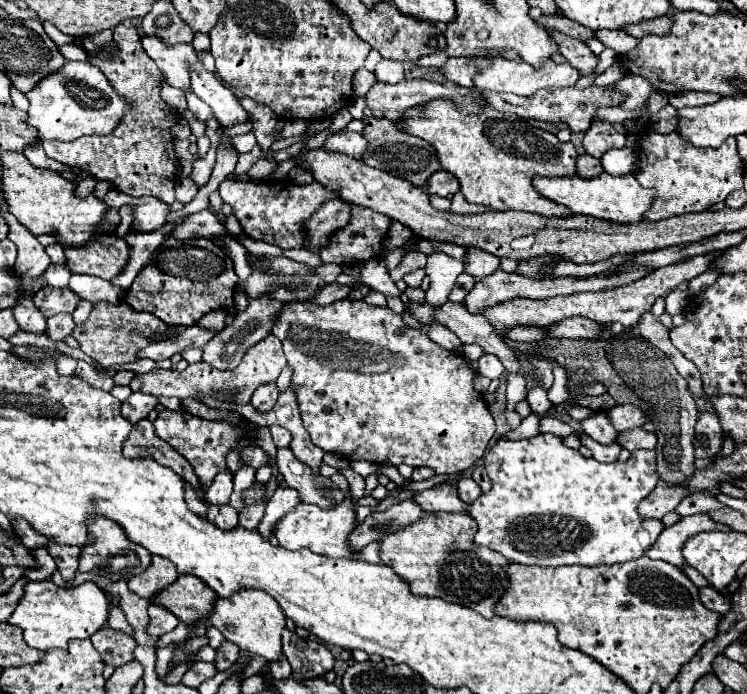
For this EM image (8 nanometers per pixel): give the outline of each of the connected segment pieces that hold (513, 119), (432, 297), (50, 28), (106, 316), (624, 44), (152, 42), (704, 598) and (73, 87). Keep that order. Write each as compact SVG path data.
M433 99L423 111L407 109L401 125L407 133L423 137L437 149L441 169L459 179L461 193L469 203L483 205L491 211L515 209L543 217L573 215L567 207L549 203L549 199L541 199L541 195L533 191L533 175L577 175L577 149L571 141L563 143L553 133L531 127L525 119L519 119L513 113L501 113L493 107L485 107L485 111L465 115L463 111L457 111L451 101L443 99Z
M433 251L427 255L425 271L427 277L431 279L431 287L427 289L425 299L431 301L433 307L441 307L447 301L455 279L465 271L465 267L461 261L449 257L447 253Z
M49 21L43 22L43 27L45 29L45 32L57 45L63 45L63 44L77 44L78 43L78 38L75 38L73 36L66 35L59 31L55 25L53 25Z
M95 303L89 319L81 327L75 327L73 337L79 341L85 355L93 357L103 367L111 367L137 361L137 351L141 351L141 347L147 347L149 343L157 343L167 327L169 325L161 323L155 315L133 311L133 307L129 305Z
M605 29L605 31L597 31L595 37L597 37L605 47L615 49L617 55L623 53L623 51L633 49L633 47L639 43L639 39L633 39L633 35L629 35L629 33L625 33L625 31L607 31L607 29Z
M143 37L143 47L145 53L161 67L165 81L171 87L191 91L189 87L189 63L199 63L201 59L197 57L195 49L191 43L183 45L163 45L161 39L157 37Z
M703 587L703 589L699 589L699 597L701 597L701 603L703 603L707 609L717 611L717 613L721 613L721 615L731 609L731 597L715 591L713 587Z
M69 61L57 73L43 79L33 91L27 93L29 111L27 123L39 131L39 139L57 139L57 141L75 141L85 135L109 135L113 127L121 121L121 115L129 111L129 103L113 91L109 79L103 71L89 63Z

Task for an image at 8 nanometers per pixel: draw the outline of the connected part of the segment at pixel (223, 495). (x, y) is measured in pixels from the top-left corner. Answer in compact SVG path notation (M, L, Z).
M229 469L219 471L217 477L213 479L211 487L205 493L205 499L211 503L229 503L229 495L233 493L233 473Z

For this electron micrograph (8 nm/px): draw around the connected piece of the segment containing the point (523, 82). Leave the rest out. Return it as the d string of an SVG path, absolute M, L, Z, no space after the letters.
M475 57L469 59L469 63L473 63L479 71L473 77L475 87L479 87L481 91L499 91L499 93L515 93L515 95L533 95L539 89L551 89L551 87L571 87L577 83L579 79L579 71L575 67L571 67L569 63L557 65L555 61L545 63L543 67L535 69L529 63L523 61L511 61L505 57Z

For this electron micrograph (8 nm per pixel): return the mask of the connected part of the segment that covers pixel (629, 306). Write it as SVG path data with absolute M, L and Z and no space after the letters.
M713 253L691 257L691 259L685 259L681 263L655 269L649 275L645 275L645 277L629 283L629 285L621 285L621 287L607 289L607 291L595 291L595 293L585 291L585 293L573 293L573 295L563 295L563 297L551 297L551 299L509 299L505 303L497 303L493 307L487 307L483 311L483 317L489 319L489 323L493 325L493 331L497 331L497 335L503 341L505 341L505 333L517 325L549 327L549 325L559 323L561 319L567 319L573 315L589 317L589 319L599 321L599 323L621 323L623 327L631 327L639 321L639 317L643 313L647 313L651 309L651 305L655 303L657 297L665 297L677 285L687 283L689 279L703 273L711 261L713 261Z

